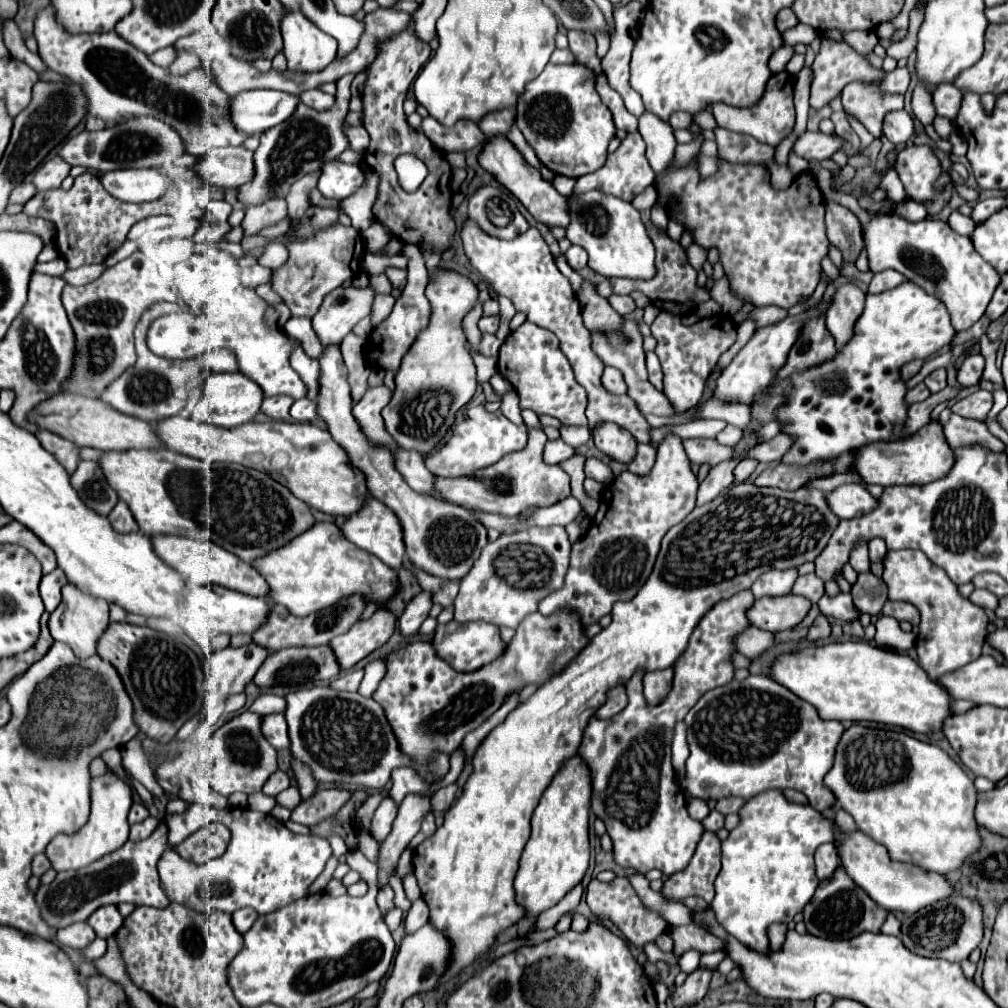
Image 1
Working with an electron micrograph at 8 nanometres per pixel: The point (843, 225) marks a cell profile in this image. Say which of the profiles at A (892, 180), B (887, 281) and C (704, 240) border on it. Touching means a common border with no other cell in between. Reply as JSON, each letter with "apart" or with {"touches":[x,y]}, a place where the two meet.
{"A":"apart","B":"apart","C":{"touches":[824,220]}}

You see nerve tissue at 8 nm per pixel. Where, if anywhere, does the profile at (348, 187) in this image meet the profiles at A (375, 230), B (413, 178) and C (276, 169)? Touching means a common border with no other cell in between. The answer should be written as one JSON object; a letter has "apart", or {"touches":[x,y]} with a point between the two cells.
{"A":"apart","B":"apart","C":{"touches":[328,161]}}

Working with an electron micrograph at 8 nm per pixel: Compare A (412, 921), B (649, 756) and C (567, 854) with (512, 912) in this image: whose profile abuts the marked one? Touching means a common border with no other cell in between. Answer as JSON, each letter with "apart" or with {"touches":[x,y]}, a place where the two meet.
{"A":{"touches":[427,907]},"B":{"touches":[703,617]},"C":{"touches":[530,835]}}

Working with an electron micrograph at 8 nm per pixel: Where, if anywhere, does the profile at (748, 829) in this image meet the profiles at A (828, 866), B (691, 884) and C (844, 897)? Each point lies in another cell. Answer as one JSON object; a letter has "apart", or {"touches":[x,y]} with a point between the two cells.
{"A":{"touches":[814,858]},"B":{"touches":[717,874]},"C":{"touches":[811,896]}}

